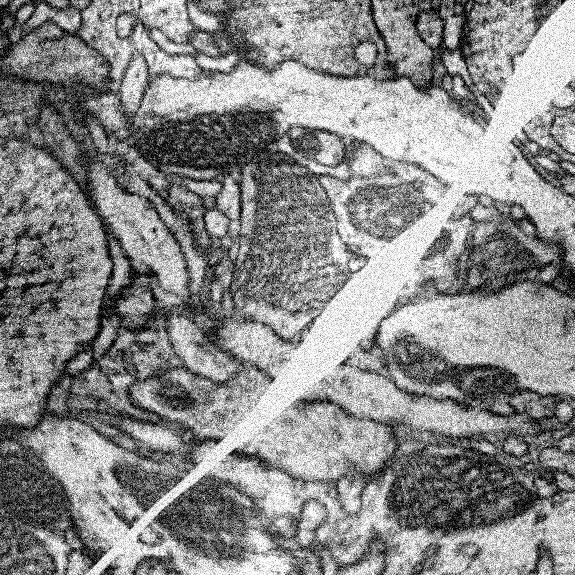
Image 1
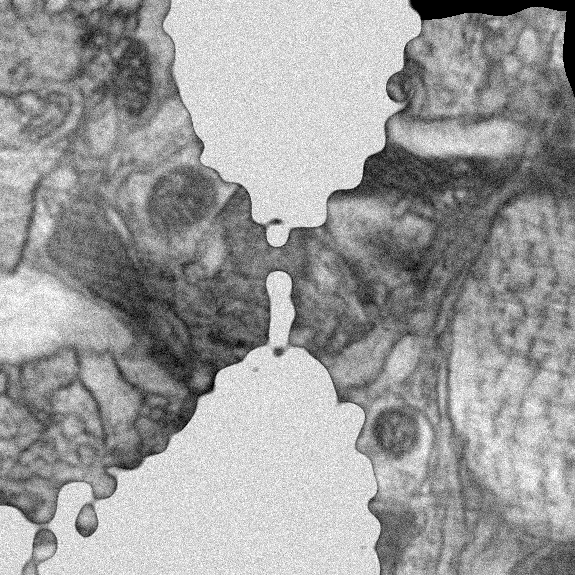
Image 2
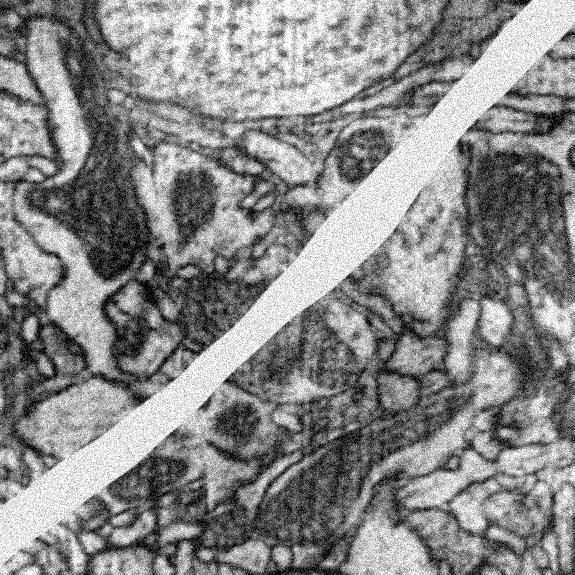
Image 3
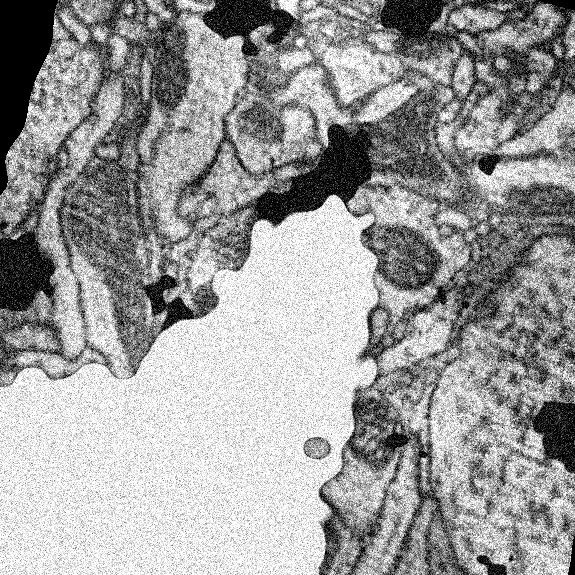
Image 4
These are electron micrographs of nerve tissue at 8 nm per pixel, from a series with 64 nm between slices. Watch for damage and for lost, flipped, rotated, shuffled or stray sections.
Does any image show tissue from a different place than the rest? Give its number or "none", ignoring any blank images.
none

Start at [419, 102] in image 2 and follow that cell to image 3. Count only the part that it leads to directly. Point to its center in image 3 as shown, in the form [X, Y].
[13, 170]

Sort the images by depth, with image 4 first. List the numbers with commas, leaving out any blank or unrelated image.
4, 3, 2, 1

